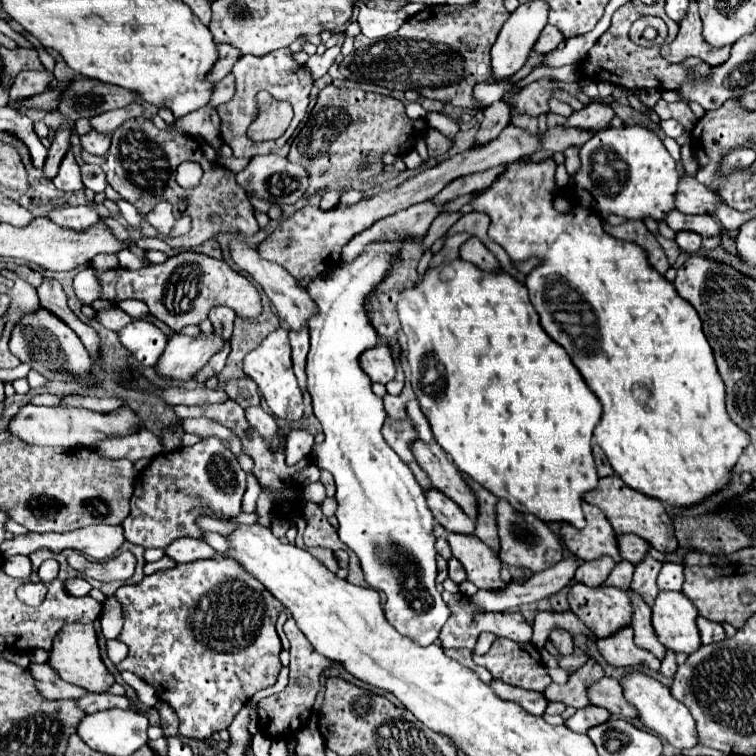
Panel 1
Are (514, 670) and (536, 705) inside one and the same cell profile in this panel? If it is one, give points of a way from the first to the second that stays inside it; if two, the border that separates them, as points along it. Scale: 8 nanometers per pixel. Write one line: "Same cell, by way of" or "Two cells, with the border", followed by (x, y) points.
Two cells, with the border (495, 680), (503, 681), (504, 683), (509, 683), (510, 685), (521, 687), (522, 689), (543, 692)

